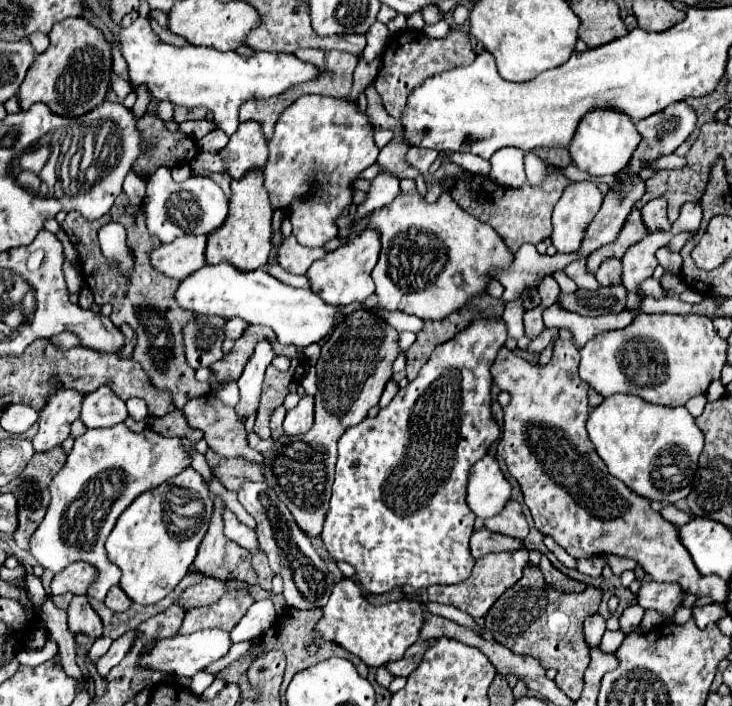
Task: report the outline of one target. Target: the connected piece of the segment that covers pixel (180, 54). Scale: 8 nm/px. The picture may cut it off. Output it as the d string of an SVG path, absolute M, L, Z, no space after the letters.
M142 1L138 13L138 19L120 31L122 55L128 63L130 81L134 85L146 83L154 99L184 107L206 107L214 113L216 125L226 135L238 129L238 111L248 99L270 99L284 93L288 87L316 79L320 73L318 67L290 53L256 53L254 57L244 57L236 51L216 51L214 47L174 47L164 43L150 27L150 7L146 1Z

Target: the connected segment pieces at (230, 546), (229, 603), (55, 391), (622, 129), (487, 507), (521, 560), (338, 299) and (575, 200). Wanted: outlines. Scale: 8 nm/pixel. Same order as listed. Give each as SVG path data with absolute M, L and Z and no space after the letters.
M216 497L210 527L198 547L198 555L192 569L198 569L216 579L238 577L254 585L256 573L252 571L252 565L250 565L250 553L238 543L230 543L230 539L224 537L222 509L224 509L224 499Z
M230 581L228 593L218 603L190 609L180 627L180 635L192 633L192 629L234 629L234 625L244 617L246 609L254 603L254 599L246 593L246 587L248 585L242 581Z
M60 379L48 381L48 403L38 411L40 429L32 439L36 451L48 451L60 445L70 435L70 425L80 417L82 399L78 391L60 387Z
M596 109L596 111L588 113L586 117L582 117L580 127L578 127L568 151L580 171L584 171L592 177L604 177L604 175L614 175L622 167L626 167L626 163L630 161L632 151L636 149L638 143L640 143L640 133L636 131L634 123L626 115L606 111L606 109Z
M490 455L480 459L470 469L468 479L468 507L480 519L490 519L498 515L510 501L512 485L502 475L498 461Z
M520 549L514 553L488 553L476 561L470 579L466 579L464 583L448 585L448 587L432 585L432 587L428 587L428 599L442 603L442 605L454 605L454 607L466 611L468 615L472 615L474 619L480 619L488 613L488 609L494 605L494 601L522 577L522 567L526 563L528 563L526 549Z
M364 229L354 241L326 253L324 259L312 263L308 269L308 279L312 283L312 291L316 291L326 303L332 305L348 305L354 301L366 301L374 293L374 283L370 271L374 269L380 253L380 233L376 229Z
M572 181L554 207L552 245L558 253L578 251L584 229L602 205L602 193L592 181Z

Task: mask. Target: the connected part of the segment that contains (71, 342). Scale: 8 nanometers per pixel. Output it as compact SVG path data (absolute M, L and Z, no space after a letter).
M64 331L64 333L60 333L60 335L54 335L54 337L50 339L50 343L52 343L54 347L60 347L60 349L70 349L70 347L80 345L80 339L78 339L76 335L72 335L70 331Z

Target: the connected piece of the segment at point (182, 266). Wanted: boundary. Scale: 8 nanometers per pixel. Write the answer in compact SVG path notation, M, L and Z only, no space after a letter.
M184 235L150 253L156 271L172 279L184 279L206 265L206 235Z

